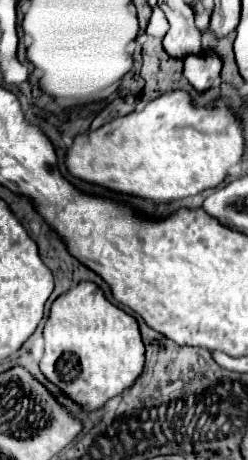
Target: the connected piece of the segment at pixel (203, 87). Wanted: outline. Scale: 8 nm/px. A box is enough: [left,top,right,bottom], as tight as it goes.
[184,55,222,93]

